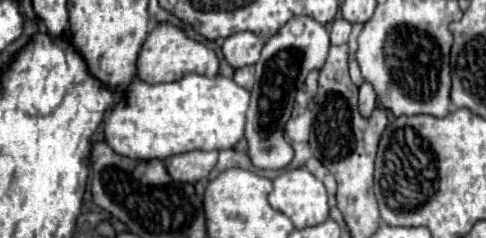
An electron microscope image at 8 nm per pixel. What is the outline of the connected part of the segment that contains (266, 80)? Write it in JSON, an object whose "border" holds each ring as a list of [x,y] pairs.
{"border":[[[293,17],[287,25],[273,35],[261,51],[259,63],[255,63],[255,85],[251,91],[251,105],[247,109],[247,151],[251,161],[259,169],[283,169],[293,159],[293,147],[283,139],[283,125],[291,117],[295,93],[303,87],[305,77],[313,69],[321,69],[329,53],[329,31],[323,23],[311,17]]]}

